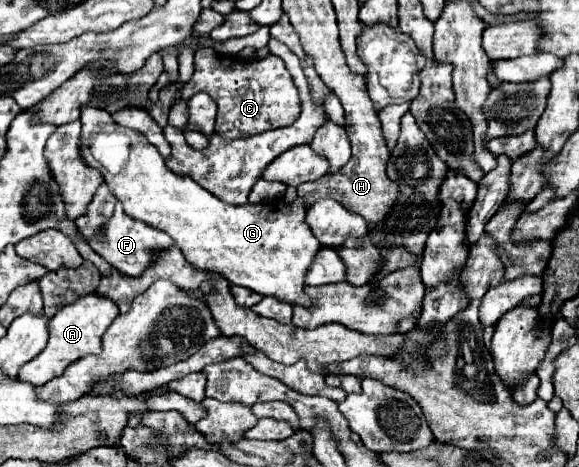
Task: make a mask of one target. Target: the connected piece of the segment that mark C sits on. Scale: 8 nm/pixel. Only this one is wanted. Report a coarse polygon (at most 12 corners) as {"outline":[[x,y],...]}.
{"outline":[[198,48],[182,98],[208,92],[216,132],[290,126],[300,94],[282,58]]}

